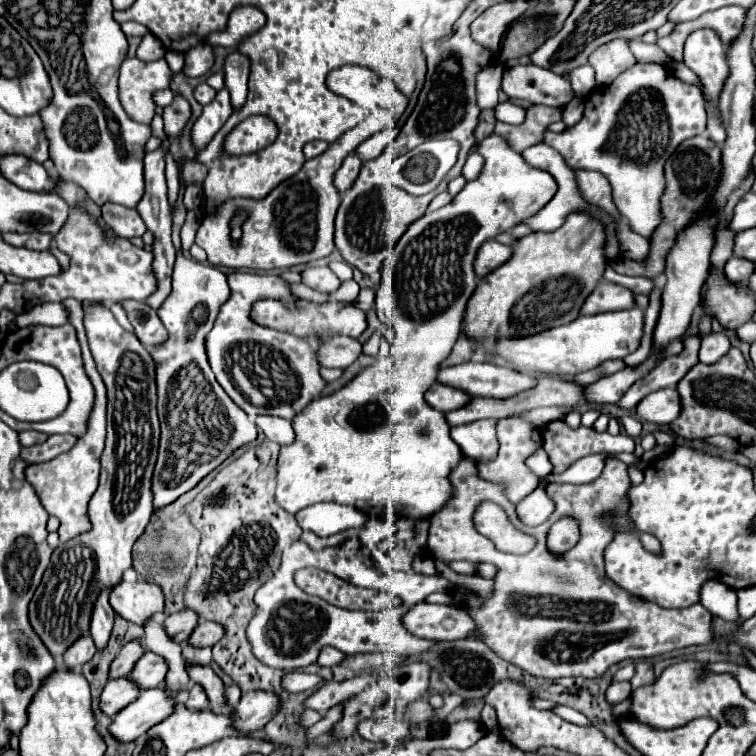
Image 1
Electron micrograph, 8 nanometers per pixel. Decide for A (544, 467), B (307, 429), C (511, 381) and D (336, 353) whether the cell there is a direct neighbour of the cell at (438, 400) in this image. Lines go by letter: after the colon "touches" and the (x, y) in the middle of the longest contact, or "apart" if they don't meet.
A: apart
B: touches (428, 402)
C: touches (454, 387)
D: apart

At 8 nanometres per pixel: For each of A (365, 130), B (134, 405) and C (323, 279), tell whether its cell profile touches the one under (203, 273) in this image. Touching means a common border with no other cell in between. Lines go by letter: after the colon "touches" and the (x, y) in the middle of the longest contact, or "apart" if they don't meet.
A: touches (214, 265)
B: touches (159, 428)
C: apart

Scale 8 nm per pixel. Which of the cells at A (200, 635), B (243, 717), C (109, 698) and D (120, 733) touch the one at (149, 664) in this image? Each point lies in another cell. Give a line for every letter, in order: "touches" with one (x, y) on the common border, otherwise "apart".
A: apart
B: apart
C: touches (135, 682)
D: touches (154, 686)

